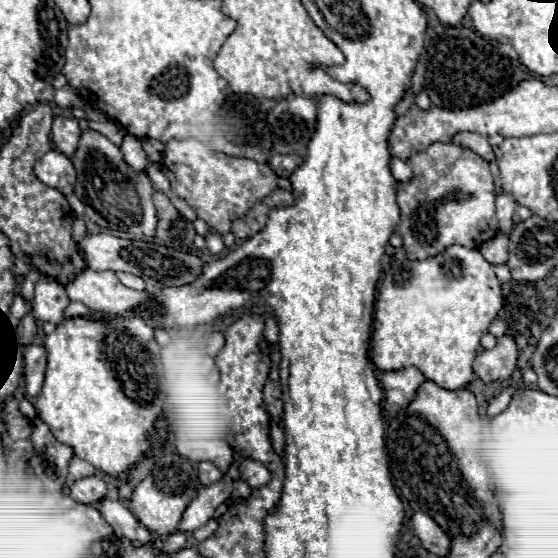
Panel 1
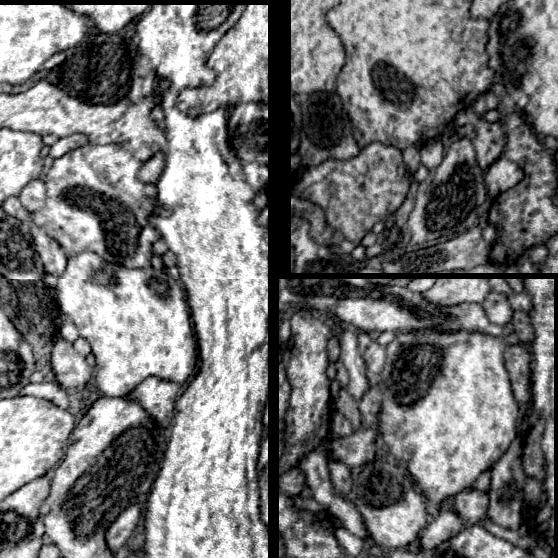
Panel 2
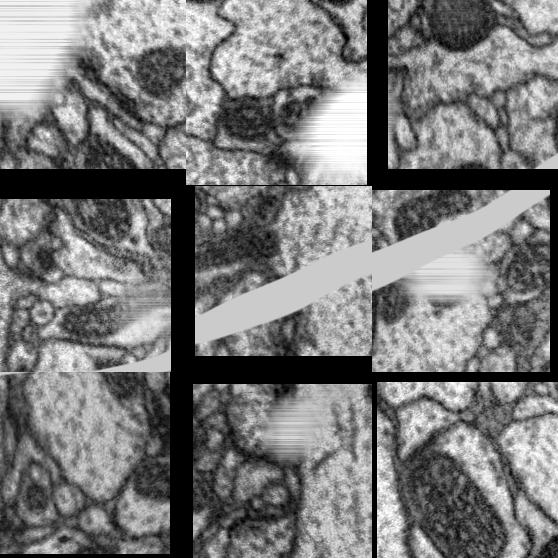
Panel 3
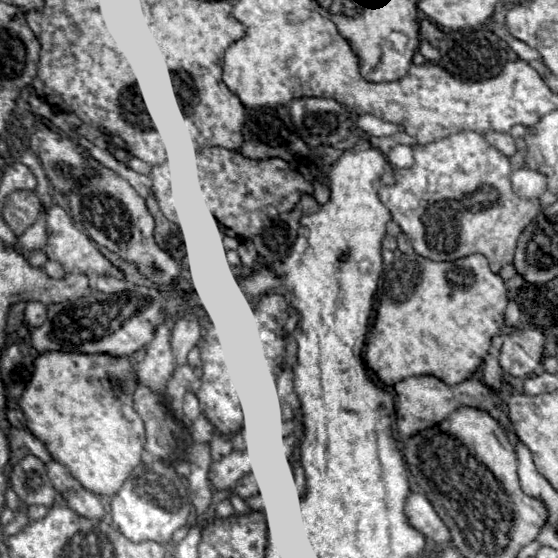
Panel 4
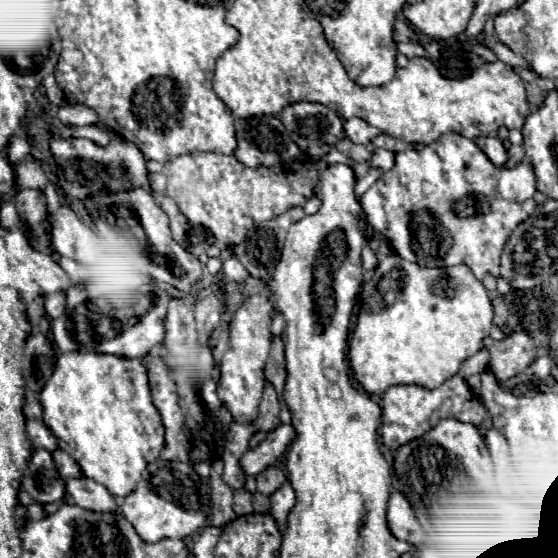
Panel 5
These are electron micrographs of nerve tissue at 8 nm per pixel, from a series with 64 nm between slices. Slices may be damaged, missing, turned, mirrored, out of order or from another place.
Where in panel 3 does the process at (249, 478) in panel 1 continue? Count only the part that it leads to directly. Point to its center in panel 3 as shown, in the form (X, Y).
(275, 496)

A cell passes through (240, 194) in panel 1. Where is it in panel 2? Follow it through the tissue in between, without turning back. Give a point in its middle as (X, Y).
(353, 198)

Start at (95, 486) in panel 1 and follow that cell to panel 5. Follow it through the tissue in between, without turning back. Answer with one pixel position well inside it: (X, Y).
(68, 468)

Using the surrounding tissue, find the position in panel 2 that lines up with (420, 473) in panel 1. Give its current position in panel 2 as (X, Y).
(129, 471)

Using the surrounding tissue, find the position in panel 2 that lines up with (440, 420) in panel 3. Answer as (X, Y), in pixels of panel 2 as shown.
(133, 402)

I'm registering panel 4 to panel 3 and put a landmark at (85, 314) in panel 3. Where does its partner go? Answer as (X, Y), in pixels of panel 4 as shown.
(80, 313)

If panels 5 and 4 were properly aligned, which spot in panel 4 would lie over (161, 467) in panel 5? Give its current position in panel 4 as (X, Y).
(145, 472)

